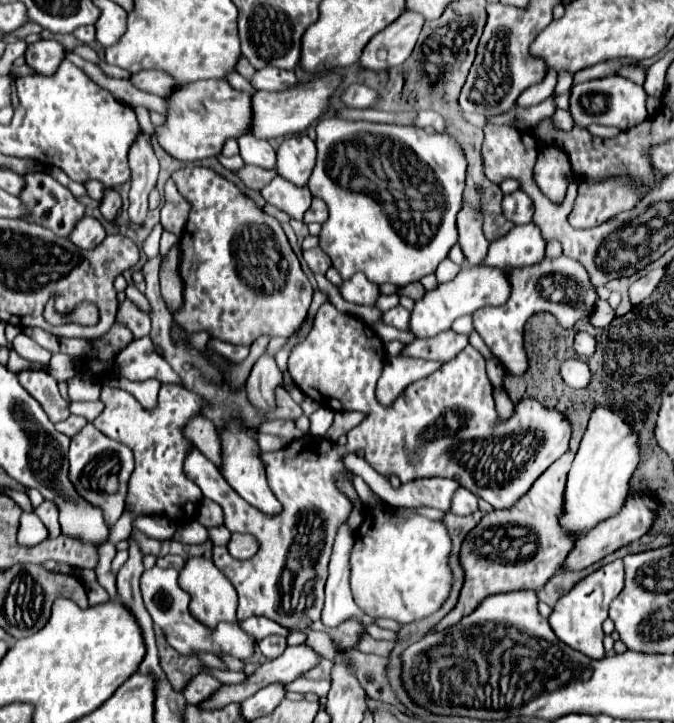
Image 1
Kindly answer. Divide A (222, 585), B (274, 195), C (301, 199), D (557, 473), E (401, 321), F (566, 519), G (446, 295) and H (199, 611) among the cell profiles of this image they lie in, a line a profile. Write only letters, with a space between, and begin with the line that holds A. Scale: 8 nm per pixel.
A H
B C
D
E
F
G

